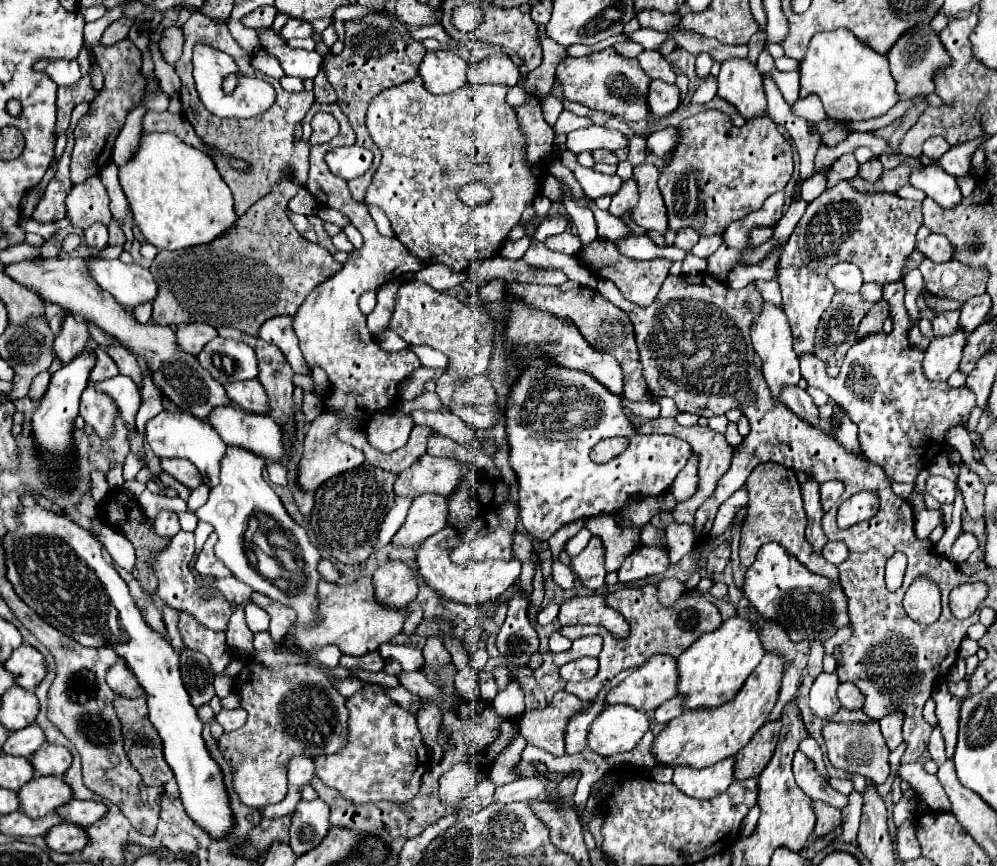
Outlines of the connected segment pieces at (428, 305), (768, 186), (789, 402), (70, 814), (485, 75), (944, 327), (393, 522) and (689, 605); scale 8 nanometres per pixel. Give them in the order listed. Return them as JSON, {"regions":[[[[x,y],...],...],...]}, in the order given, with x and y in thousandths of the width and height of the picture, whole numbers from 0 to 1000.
{"regions":[[[[409,323],[405,326],[403,335],[399,337],[399,353],[395,356],[391,381],[403,388],[409,400],[427,397],[435,404],[441,404],[451,416],[451,434],[455,436],[473,436],[475,432],[487,430],[495,395],[495,383],[499,370],[504,370],[506,349],[497,346],[483,353],[471,353],[461,349],[457,342],[447,337],[439,337],[433,330]]],[[[706,127],[684,139],[682,152],[684,162],[678,169],[674,187],[664,196],[660,208],[670,240],[670,259],[678,268],[686,261],[696,261],[704,273],[724,270],[732,256],[760,242],[772,224],[786,219],[794,203],[794,166],[780,152],[780,145],[770,134],[748,139],[744,148],[738,148],[730,132]]],[[[790,446],[790,448],[786,448],[782,462],[784,462],[800,483],[812,487],[814,492],[824,492],[824,494],[828,494],[828,497],[835,499],[837,487],[835,487],[835,485],[828,485],[828,487],[822,487],[822,485],[820,485],[820,471],[818,471],[818,467],[814,464],[812,455],[810,455],[808,450],[804,450],[802,446]]],[[[72,924],[72,926],[56,933],[56,940],[60,940],[66,949],[88,956],[88,954],[92,954],[92,949],[98,949],[100,945],[104,945],[104,940],[108,940],[108,933],[102,926]]],[[[491,62],[483,72],[469,79],[469,97],[510,97],[518,99],[520,76],[508,62]]],[[[961,358],[939,363],[939,367],[935,370],[937,388],[949,388],[949,386],[955,386],[955,383],[961,379],[961,363],[963,363]]],[[[397,575],[397,582],[395,587],[389,591],[389,596],[385,598],[385,605],[383,605],[383,612],[379,617],[379,624],[377,624],[377,635],[385,628],[389,628],[393,624],[393,619],[399,614],[399,607],[405,603],[407,598],[407,591],[409,591],[409,584],[413,582],[415,575]]],[[[648,674],[644,679],[632,679],[632,677],[622,679],[614,686],[610,686],[608,695],[610,695],[610,700],[620,704],[630,716],[630,721],[632,721],[630,737],[618,737],[616,732],[612,732],[604,723],[576,721],[576,723],[564,723],[564,727],[562,727],[572,739],[592,734],[592,732],[600,732],[606,737],[606,746],[604,746],[604,753],[600,758],[600,764],[602,764],[600,778],[594,785],[568,790],[568,797],[572,801],[580,804],[582,808],[590,808],[590,811],[598,808],[604,792],[608,792],[624,774],[634,774],[634,771],[644,769],[644,764],[648,764],[654,755],[674,755],[676,760],[680,760],[702,732],[714,730],[724,721],[724,711],[720,707],[720,702],[712,693],[708,693],[700,681],[686,684],[674,702],[662,702],[659,674]]]]}

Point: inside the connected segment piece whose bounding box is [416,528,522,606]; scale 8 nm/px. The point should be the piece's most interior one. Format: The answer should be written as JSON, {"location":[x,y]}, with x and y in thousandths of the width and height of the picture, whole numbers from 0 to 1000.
{"location":[473,673]}

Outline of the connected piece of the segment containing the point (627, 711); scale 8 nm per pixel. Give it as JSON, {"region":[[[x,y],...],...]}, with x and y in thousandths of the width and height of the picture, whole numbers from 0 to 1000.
{"region":[[[614,813],[594,836],[590,848],[590,861],[602,873],[630,868],[644,855],[650,843],[652,831],[648,822],[626,813]]]}

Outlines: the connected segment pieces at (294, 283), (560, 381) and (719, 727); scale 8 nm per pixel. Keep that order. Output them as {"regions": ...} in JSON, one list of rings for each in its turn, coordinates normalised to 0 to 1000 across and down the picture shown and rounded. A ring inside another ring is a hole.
{"regions":[[[[287,196],[281,210],[277,210],[277,215],[273,215],[273,219],[257,233],[229,270],[205,284],[158,291],[150,309],[160,330],[160,339],[154,346],[152,370],[164,376],[189,372],[205,372],[215,379],[233,376],[251,388],[259,388],[259,379],[265,370],[283,363],[295,365],[305,344],[343,307],[327,286],[301,273],[287,252],[287,236],[299,224],[299,219],[301,212],[293,203],[293,196]],[[267,289],[271,289],[273,296],[267,296]],[[275,293],[283,303],[293,300],[289,314],[283,314],[283,321],[277,321],[277,303],[271,303]],[[263,300],[265,305],[269,300],[271,307],[261,307]]],[[[534,397],[518,404],[518,409],[528,420],[528,427],[514,446],[508,464],[508,499],[512,538],[520,552],[522,600],[534,621],[550,624],[572,600],[618,591],[632,573],[670,566],[696,524],[678,503],[640,501],[624,476],[622,457],[610,453],[592,432],[568,427],[554,416],[542,413]],[[616,503],[628,503],[632,515],[610,536],[596,536],[590,527],[594,515]]],[[[770,753],[764,764],[758,769],[758,774],[752,778],[752,783],[742,794],[742,801],[734,811],[728,811],[726,815],[720,815],[718,820],[688,820],[680,829],[676,829],[664,845],[658,850],[654,868],[660,875],[660,880],[670,885],[694,885],[694,887],[708,887],[718,882],[724,875],[740,871],[742,864],[746,864],[752,852],[758,848],[758,843],[768,836],[770,824],[774,822],[782,788],[786,776],[786,758]]]]}

